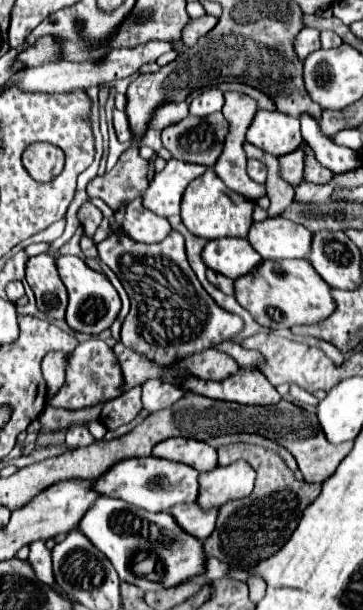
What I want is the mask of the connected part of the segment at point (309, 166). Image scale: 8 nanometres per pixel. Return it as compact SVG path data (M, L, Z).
M304 141L302 143L302 151L306 153L306 161L304 161L304 181L306 183L316 183L316 185L324 185L330 183L330 179L336 177L336 173L332 173L328 167L322 167L322 163L318 163L312 147Z

